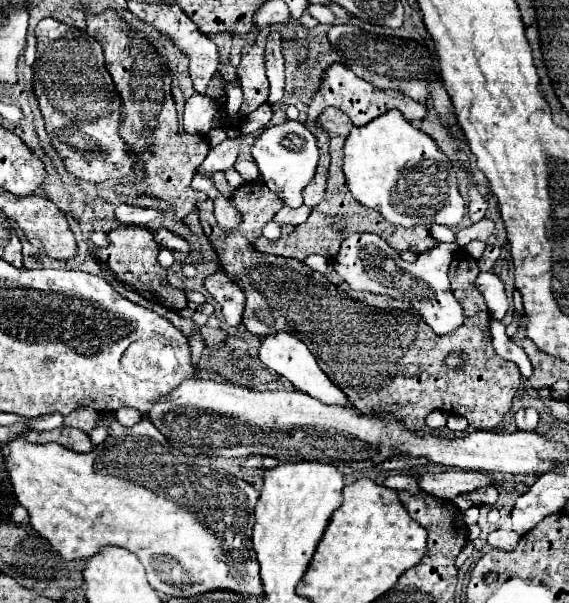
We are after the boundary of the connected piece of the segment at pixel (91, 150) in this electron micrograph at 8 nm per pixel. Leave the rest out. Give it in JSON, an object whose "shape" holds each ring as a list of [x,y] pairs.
{"shape":[[[42,19],[36,27],[38,55],[34,69],[34,93],[54,149],[62,155],[68,173],[100,183],[134,175],[136,155],[120,137],[120,95],[108,75],[100,43],[86,31]]]}

